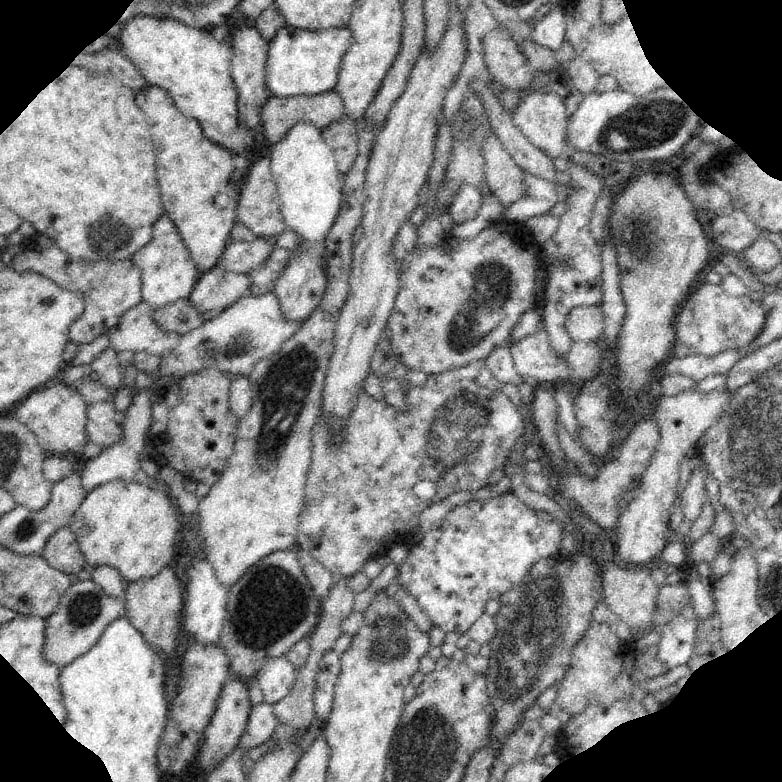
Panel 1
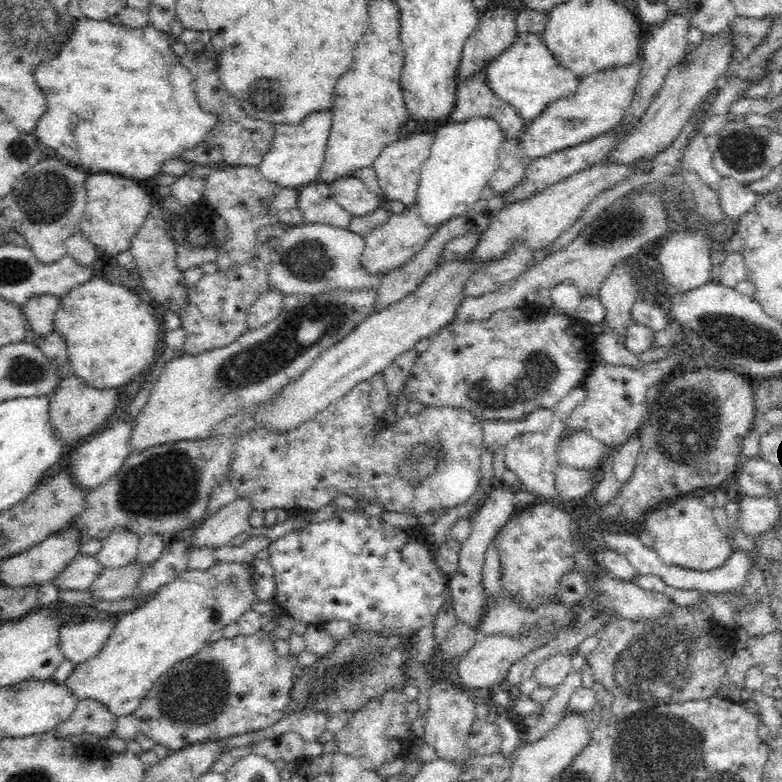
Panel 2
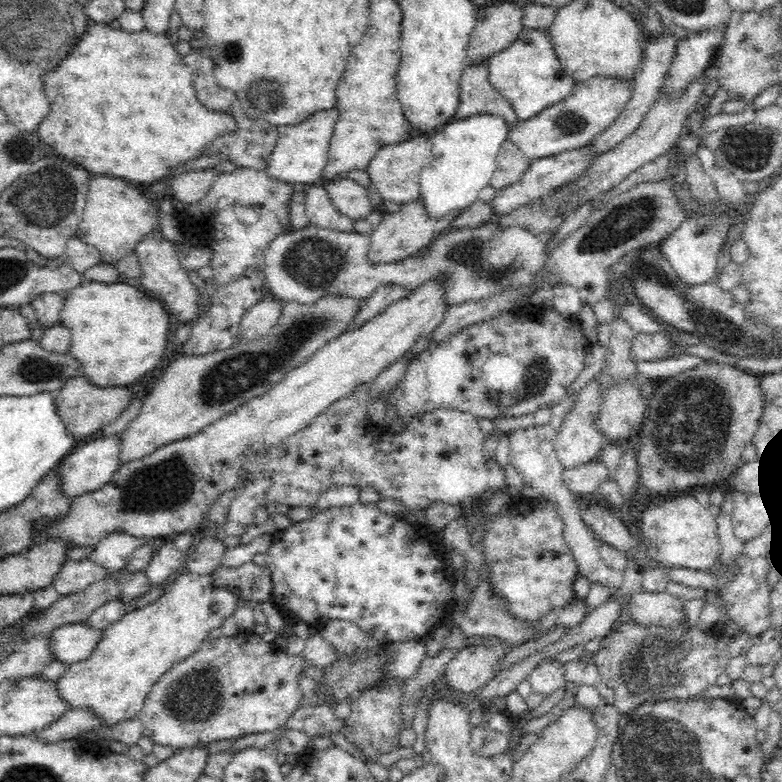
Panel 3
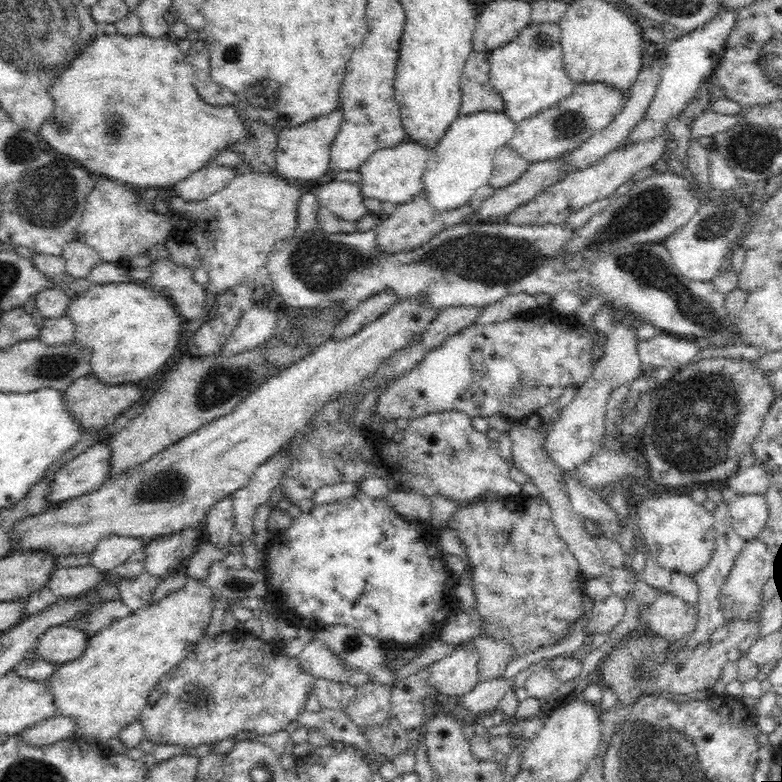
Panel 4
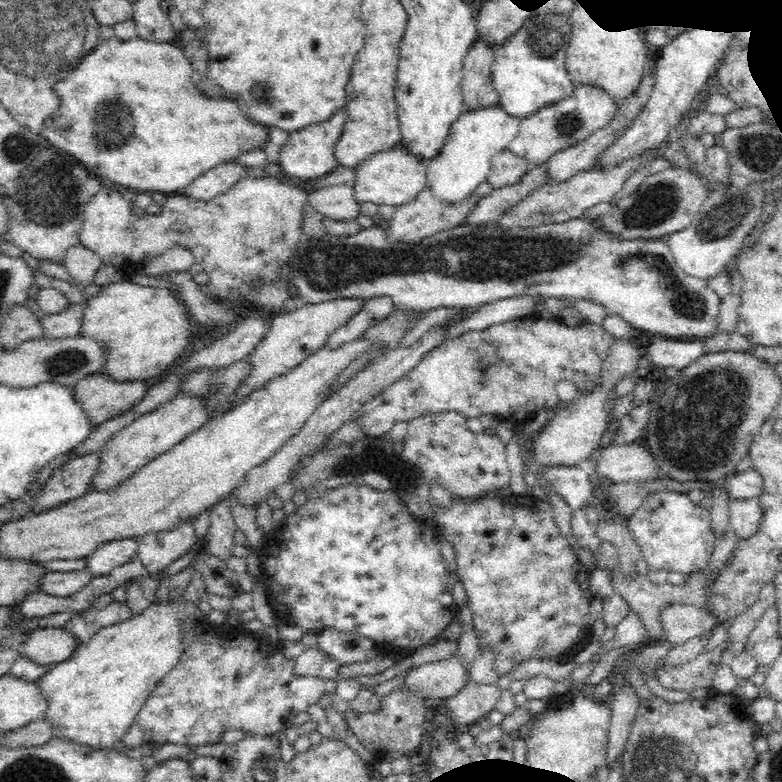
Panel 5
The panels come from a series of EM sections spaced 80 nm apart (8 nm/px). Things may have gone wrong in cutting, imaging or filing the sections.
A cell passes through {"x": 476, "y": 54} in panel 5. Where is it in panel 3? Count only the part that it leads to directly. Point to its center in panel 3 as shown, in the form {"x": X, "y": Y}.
{"x": 477, "y": 97}

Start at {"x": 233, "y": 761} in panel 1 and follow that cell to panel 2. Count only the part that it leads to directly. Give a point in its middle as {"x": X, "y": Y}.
{"x": 15, "y": 602}

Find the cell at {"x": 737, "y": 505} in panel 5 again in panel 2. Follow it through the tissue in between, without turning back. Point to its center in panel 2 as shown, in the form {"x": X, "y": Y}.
{"x": 757, "y": 515}

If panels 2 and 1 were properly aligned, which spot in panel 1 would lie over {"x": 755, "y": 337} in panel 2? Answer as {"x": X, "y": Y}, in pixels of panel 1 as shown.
{"x": 643, "y": 123}

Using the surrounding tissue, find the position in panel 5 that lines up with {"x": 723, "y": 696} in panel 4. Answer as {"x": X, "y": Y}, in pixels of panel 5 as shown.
{"x": 723, "y": 696}

